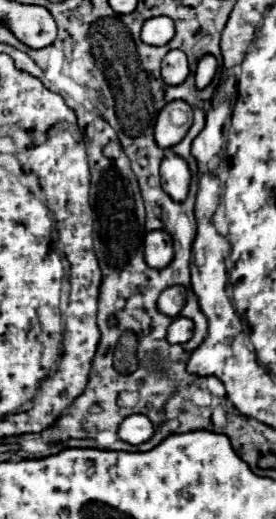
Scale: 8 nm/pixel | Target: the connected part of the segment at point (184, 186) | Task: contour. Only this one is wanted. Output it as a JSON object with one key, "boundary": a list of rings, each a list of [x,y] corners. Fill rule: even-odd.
{"boundary":[[[167,153],[167,157],[161,163],[161,187],[163,191],[177,203],[187,199],[189,193],[189,183],[191,183],[191,173],[185,163],[175,153]]]}

